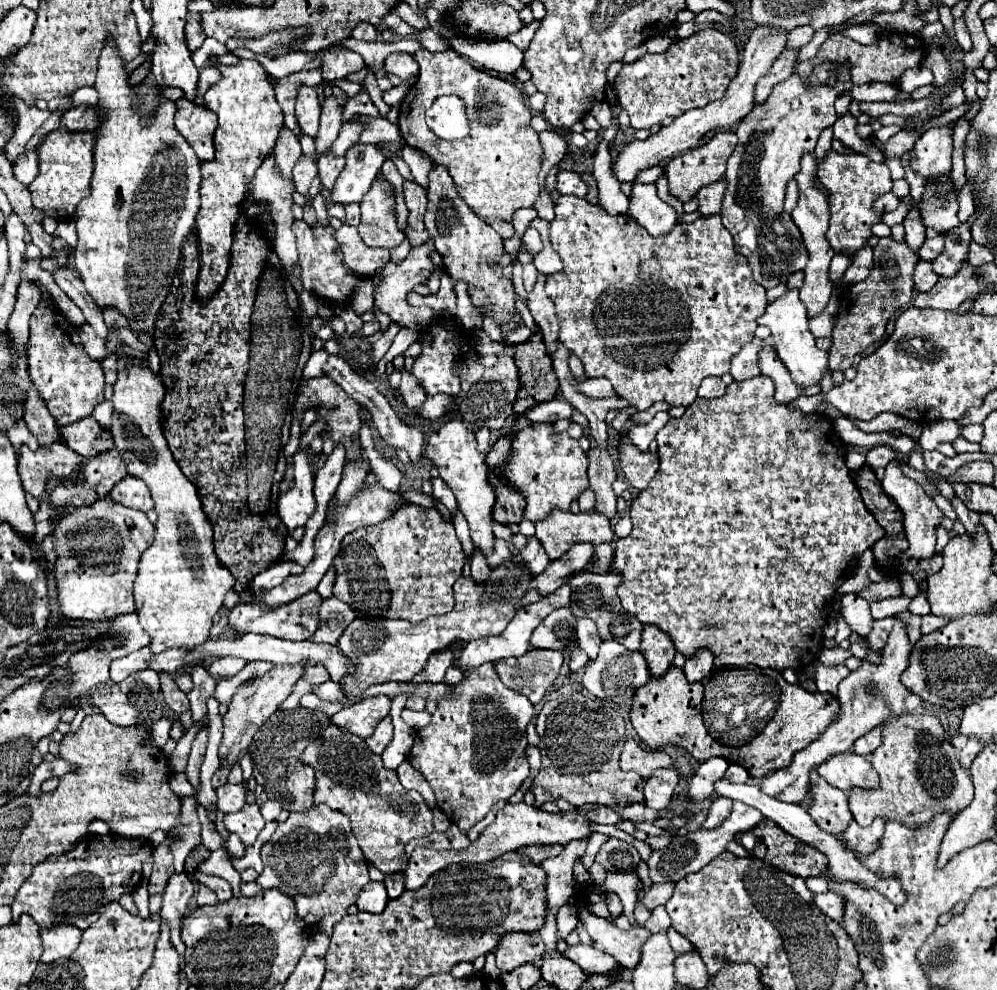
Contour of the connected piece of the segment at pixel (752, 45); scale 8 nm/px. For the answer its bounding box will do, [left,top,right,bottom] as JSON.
[610,25,788,183]

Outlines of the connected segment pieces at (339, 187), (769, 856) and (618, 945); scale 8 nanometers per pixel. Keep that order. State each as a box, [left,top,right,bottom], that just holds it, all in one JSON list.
[[330,143,384,203],[752,817,828,877],[578,909,652,969]]

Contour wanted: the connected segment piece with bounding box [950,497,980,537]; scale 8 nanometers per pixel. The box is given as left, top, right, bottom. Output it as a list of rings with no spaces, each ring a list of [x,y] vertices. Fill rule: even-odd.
[[[954,497],[950,503],[952,503],[954,511],[958,513],[958,519],[960,519],[960,521],[962,521],[962,525],[966,527],[966,533],[968,533],[970,537],[974,537],[974,535],[976,535],[976,527],[980,525],[980,517],[978,517],[978,513],[968,511],[968,507],[966,507],[966,505],[962,505],[962,501],[960,501],[960,499],[956,499],[956,497]]]

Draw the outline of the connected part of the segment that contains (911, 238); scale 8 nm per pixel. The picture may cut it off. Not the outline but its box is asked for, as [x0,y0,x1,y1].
[904,207,924,253]

